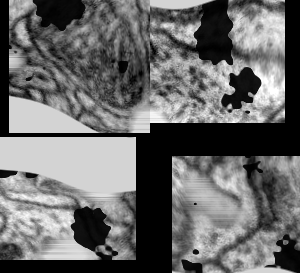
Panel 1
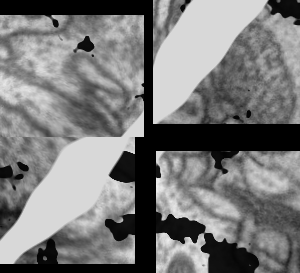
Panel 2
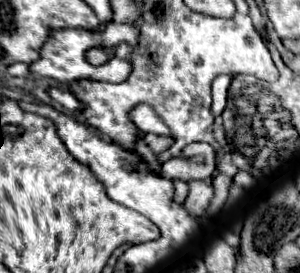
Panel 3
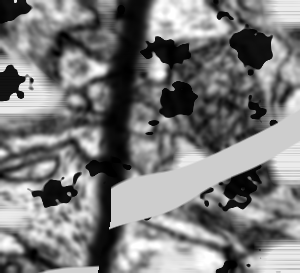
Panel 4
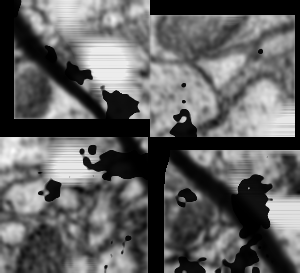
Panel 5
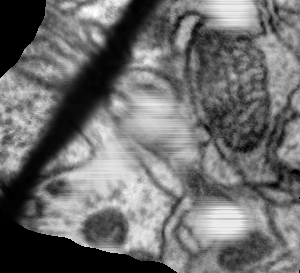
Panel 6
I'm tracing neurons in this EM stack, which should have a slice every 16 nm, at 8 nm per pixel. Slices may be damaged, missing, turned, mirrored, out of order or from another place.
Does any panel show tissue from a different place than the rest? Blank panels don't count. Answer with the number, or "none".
5

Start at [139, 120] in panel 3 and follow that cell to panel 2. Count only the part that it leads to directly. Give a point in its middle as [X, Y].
[100, 81]

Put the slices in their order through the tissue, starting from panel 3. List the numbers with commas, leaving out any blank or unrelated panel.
3, 2, 6, 1, 4

